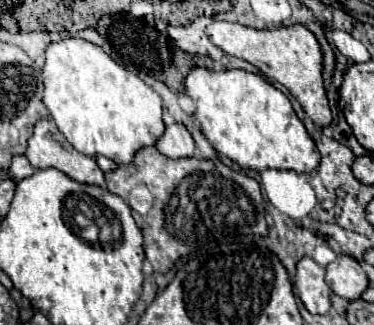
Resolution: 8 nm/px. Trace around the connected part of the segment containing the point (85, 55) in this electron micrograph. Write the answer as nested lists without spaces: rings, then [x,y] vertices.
[[[64,39],[58,43],[50,43],[46,49],[46,63],[42,69],[44,77],[44,105],[50,111],[54,123],[66,141],[80,153],[94,157],[104,155],[116,163],[134,161],[136,151],[148,145],[156,145],[156,141],[164,133],[162,121],[162,99],[160,95],[148,87],[138,75],[126,71],[118,63],[114,63],[102,47],[88,43],[84,39]]]

